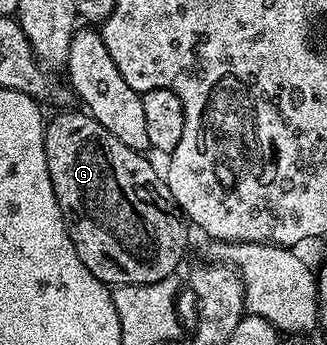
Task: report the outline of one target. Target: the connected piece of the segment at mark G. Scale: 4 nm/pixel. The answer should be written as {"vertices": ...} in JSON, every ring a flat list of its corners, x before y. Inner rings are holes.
{"vertices":[[69,110,58,111,61,113,45,124,45,153,55,202,59,202,75,254,79,254,83,266,87,266,95,278,110,286,159,282,174,275,185,256,190,229,162,173,153,169,148,155,131,150,131,146,123,146,123,142,119,142,119,138,115,138,115,134,111,134,88,111,65,111]]}

